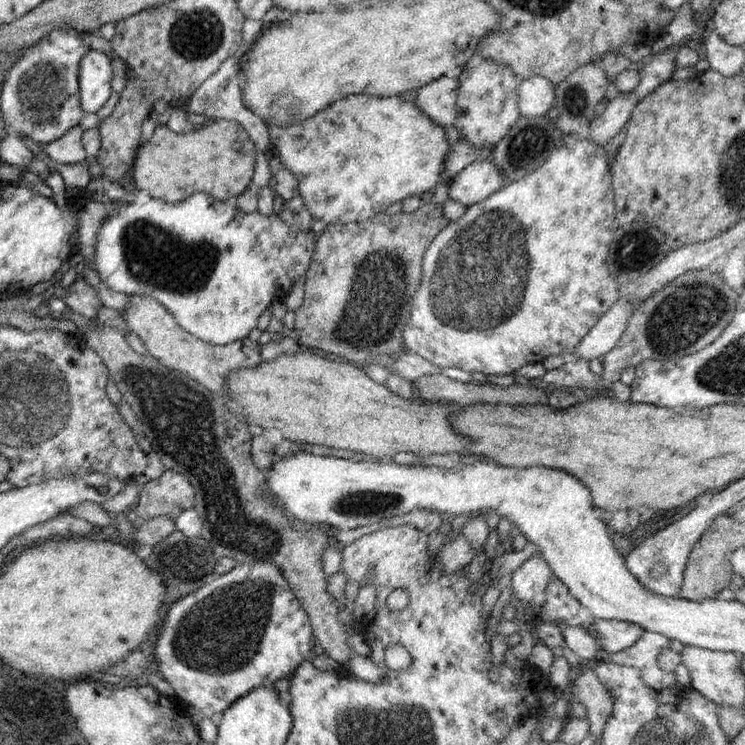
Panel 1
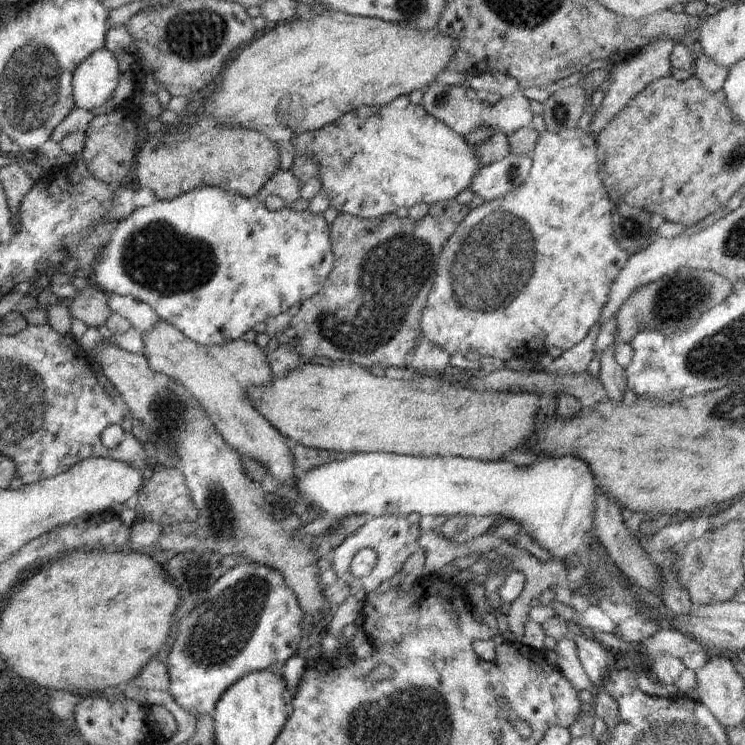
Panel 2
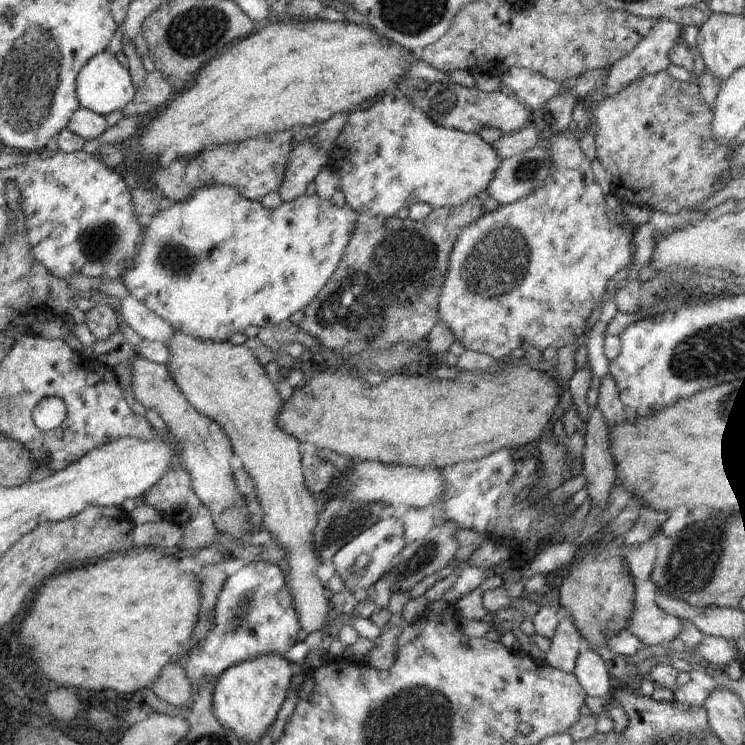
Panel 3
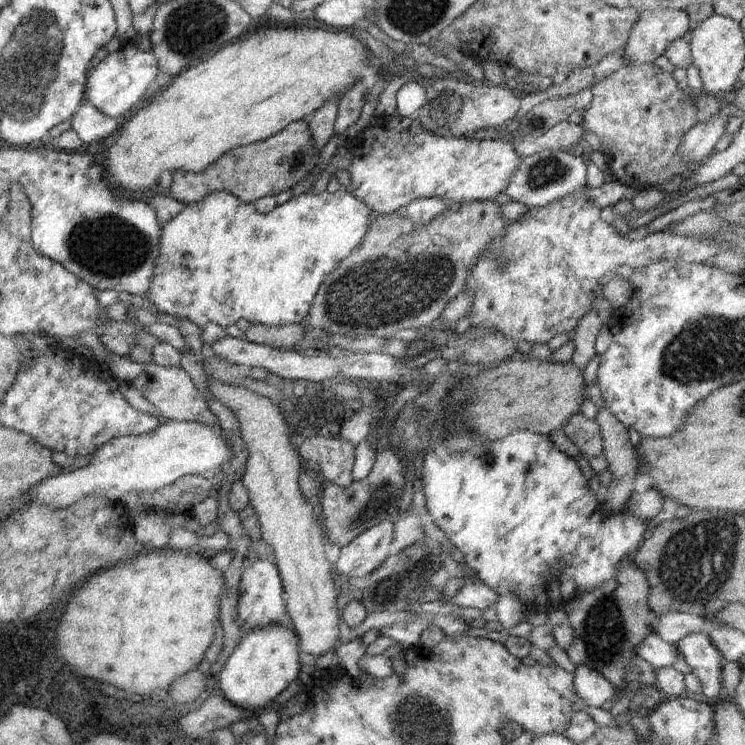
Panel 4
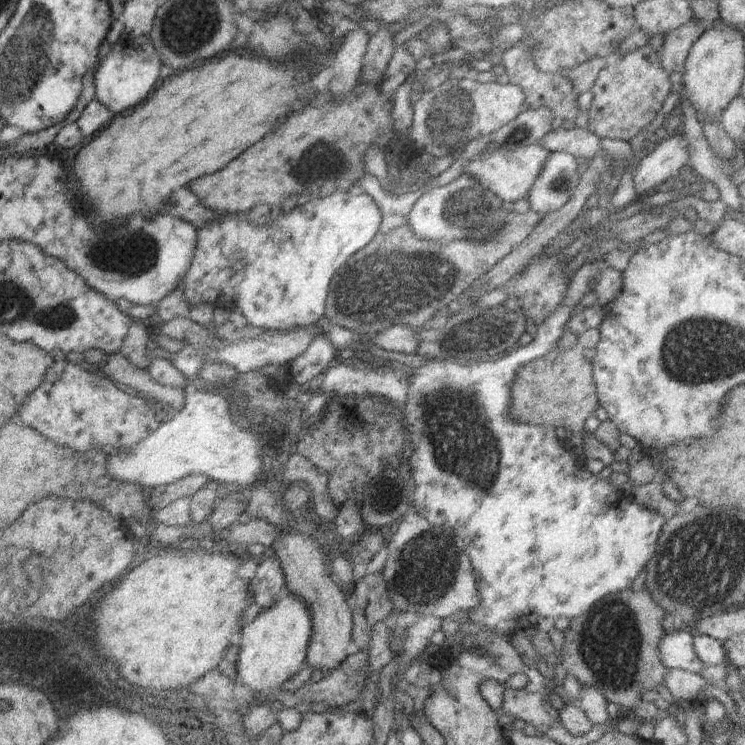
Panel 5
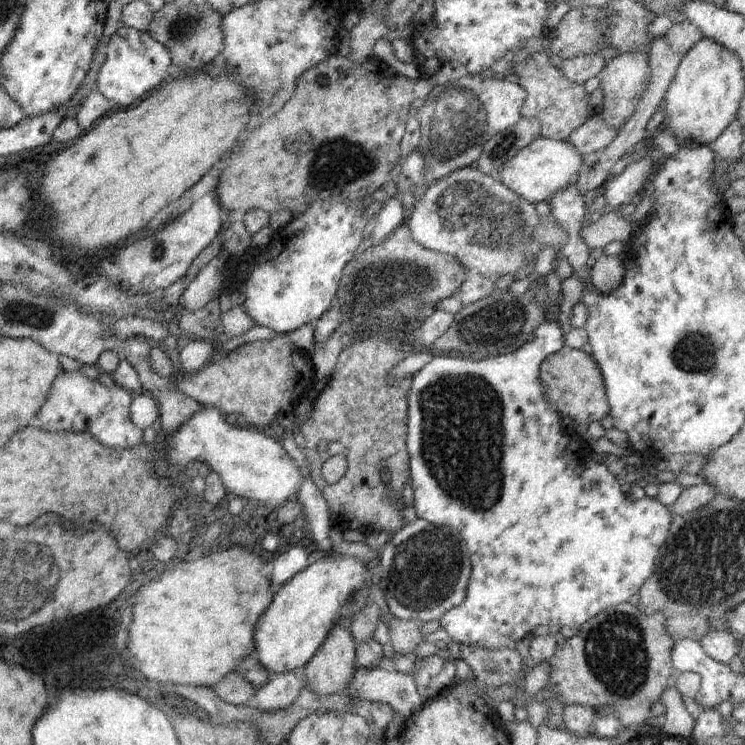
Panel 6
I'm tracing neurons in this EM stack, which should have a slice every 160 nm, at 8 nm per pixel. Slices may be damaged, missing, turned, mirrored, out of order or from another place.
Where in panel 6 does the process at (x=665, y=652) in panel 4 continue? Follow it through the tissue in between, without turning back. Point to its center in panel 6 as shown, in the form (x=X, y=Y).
(x=719, y=684)

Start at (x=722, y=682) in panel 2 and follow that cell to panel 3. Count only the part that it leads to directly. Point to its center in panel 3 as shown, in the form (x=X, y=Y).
(x=728, y=718)

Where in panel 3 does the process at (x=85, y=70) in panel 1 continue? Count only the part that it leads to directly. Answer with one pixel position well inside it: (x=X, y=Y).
(x=103, y=86)

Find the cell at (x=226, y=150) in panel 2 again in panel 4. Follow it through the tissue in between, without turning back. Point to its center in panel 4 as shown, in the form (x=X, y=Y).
(x=251, y=172)

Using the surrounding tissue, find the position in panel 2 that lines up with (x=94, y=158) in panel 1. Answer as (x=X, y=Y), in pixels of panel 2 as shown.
(x=83, y=155)

